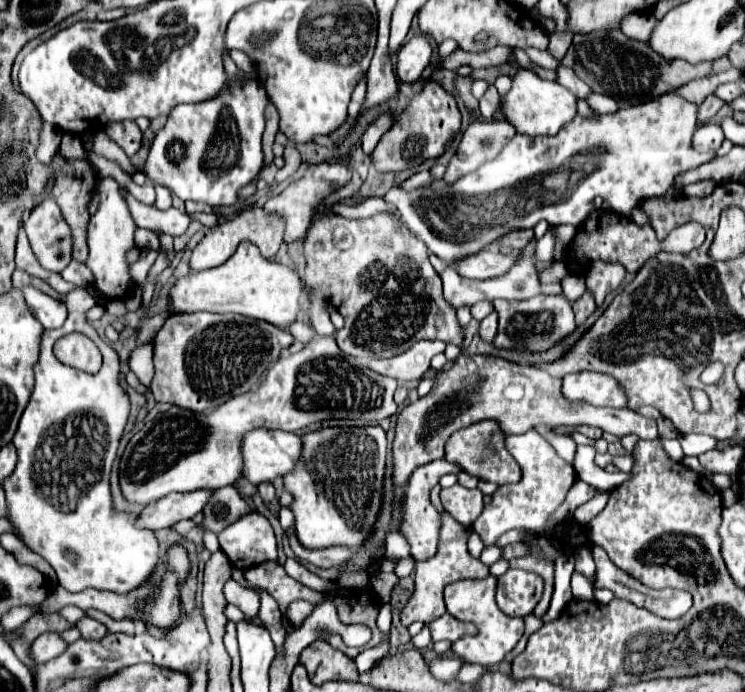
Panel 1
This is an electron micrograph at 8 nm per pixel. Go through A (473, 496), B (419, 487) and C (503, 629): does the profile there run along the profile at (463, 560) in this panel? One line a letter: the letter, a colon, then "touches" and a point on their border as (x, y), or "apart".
A: touches (457, 520)
B: touches (437, 542)
C: touches (456, 581)

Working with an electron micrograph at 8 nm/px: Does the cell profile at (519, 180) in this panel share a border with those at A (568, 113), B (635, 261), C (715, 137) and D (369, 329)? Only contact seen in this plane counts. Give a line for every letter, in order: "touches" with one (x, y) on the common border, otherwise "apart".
A: touches (547, 135)
B: touches (587, 218)
C: touches (693, 148)
D: touches (413, 234)

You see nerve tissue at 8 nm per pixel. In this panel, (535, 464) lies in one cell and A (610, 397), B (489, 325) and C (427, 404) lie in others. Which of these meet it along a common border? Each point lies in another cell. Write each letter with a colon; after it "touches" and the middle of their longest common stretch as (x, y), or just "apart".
A: apart
B: apart
C: touches (519, 433)

